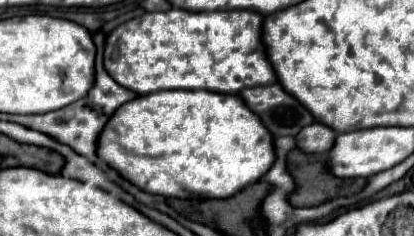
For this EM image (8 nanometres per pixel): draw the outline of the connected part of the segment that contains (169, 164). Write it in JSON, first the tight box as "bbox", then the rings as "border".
{"bbox":[98,91,274,199],"border":[[[160,91],[154,95],[146,95],[146,97],[136,97],[130,103],[124,103],[110,119],[110,123],[106,123],[106,127],[100,133],[98,139],[98,155],[110,165],[114,167],[122,177],[126,177],[128,181],[132,181],[136,187],[154,193],[154,195],[166,195],[166,197],[210,197],[210,199],[226,199],[232,197],[236,193],[240,193],[242,189],[246,189],[248,185],[256,183],[258,179],[264,177],[264,173],[274,165],[274,137],[270,135],[270,131],[266,131],[266,127],[262,127],[262,119],[258,119],[258,115],[254,115],[254,111],[250,111],[246,107],[246,103],[242,103],[240,95],[218,95],[212,91]]]}

